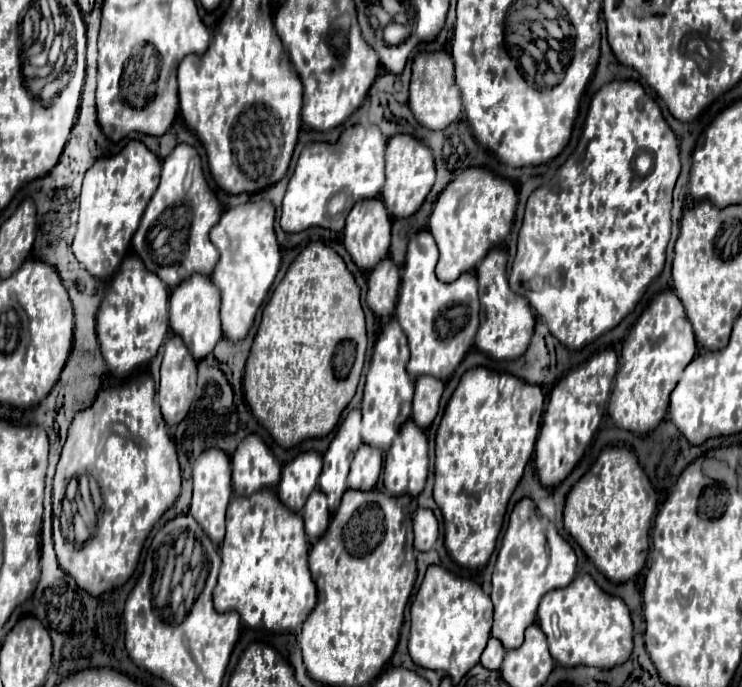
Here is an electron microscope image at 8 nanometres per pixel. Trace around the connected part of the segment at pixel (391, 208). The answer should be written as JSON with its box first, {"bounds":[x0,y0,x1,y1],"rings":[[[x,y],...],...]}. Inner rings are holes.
{"bounds":[382,133,434,217],"rings":[[[398,133],[388,139],[386,147],[386,183],[382,189],[382,201],[392,217],[410,217],[420,209],[426,195],[434,185],[434,157],[430,147],[408,133]]]}

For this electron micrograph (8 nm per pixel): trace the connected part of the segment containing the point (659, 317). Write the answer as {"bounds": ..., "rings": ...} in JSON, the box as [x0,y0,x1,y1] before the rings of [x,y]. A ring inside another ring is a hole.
{"bounds":[608,291,696,433],"rings":[[[662,291],[624,339],[620,369],[608,405],[612,421],[632,433],[648,433],[654,429],[666,415],[670,393],[694,355],[696,339],[682,301],[674,291]]]}

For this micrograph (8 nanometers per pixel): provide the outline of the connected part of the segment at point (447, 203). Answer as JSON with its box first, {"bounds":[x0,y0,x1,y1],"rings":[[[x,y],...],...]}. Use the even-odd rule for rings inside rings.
{"bounds":[428,167,518,283],"rings":[[[484,167],[464,169],[454,181],[450,181],[434,203],[428,223],[440,249],[436,265],[438,279],[446,283],[458,279],[464,271],[472,271],[492,247],[500,245],[512,229],[516,205],[518,193],[514,185]]]}

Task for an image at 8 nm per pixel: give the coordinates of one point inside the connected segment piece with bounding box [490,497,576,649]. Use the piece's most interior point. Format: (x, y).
(528, 566)

